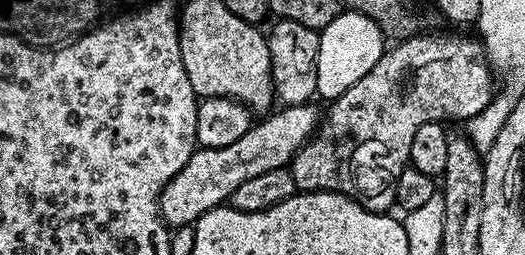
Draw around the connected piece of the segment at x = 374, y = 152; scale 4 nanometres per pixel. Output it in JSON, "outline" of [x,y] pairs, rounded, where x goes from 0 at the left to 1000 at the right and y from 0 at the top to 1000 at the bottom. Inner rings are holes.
{"outline":[[[792,133],[758,161],[754,188],[739,184],[724,235],[710,259],[710,275],[703,275],[703,290],[695,290],[695,306],[688,306],[688,322],[680,322],[674,337],[665,337],[665,353],[657,353],[657,369],[650,369],[642,388],[629,396],[625,439],[619,439],[619,467],[610,482],[602,522],[590,549],[579,565],[575,588],[554,624],[550,647],[564,741],[571,753],[640,753],[651,769],[661,769],[669,784],[678,784],[688,808],[695,808],[695,824],[705,831],[735,835],[737,812],[752,800],[752,749],[756,745],[756,698],[764,698],[764,667],[779,655],[783,620],[783,576],[787,573],[787,541],[794,529],[794,510],[802,510],[802,494],[811,486],[827,486],[830,478],[853,478],[851,471],[876,471],[888,478],[897,471],[909,447],[916,447],[928,420],[935,412],[935,396],[947,373],[947,314],[939,294],[935,239],[928,227],[928,192],[903,137],[897,141],[859,141],[853,157],[842,157],[836,141],[806,141],[808,133]]]}

